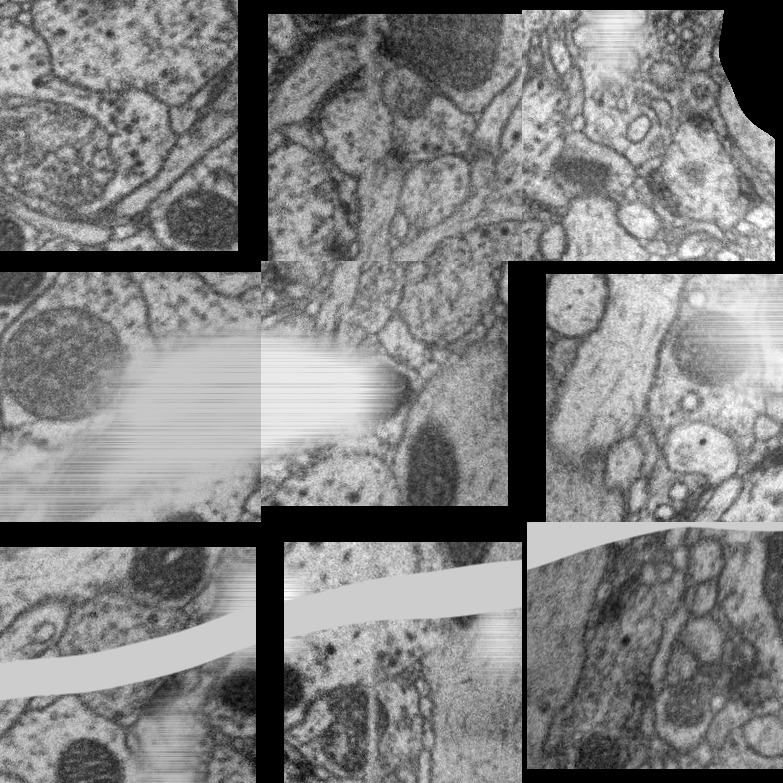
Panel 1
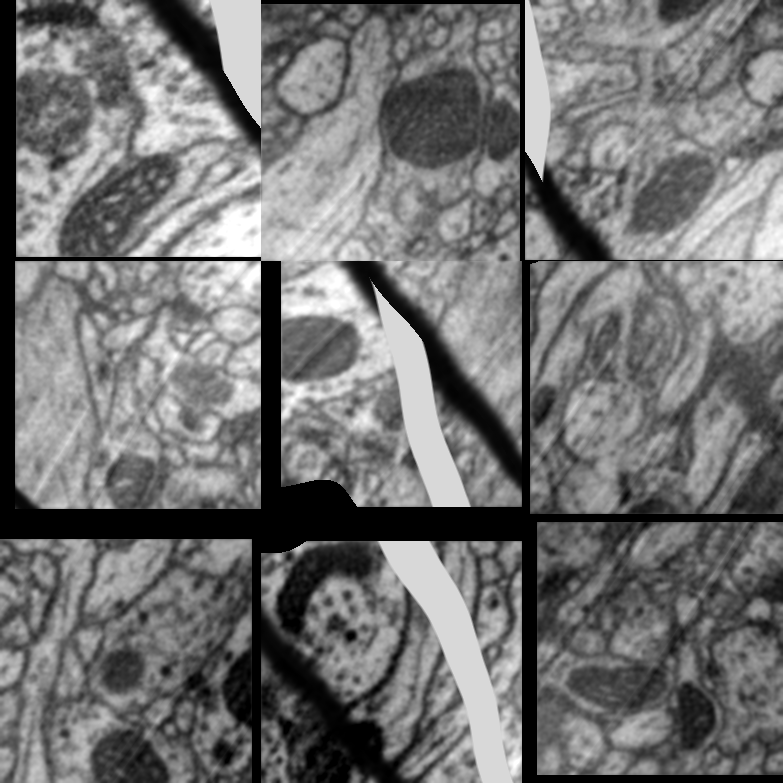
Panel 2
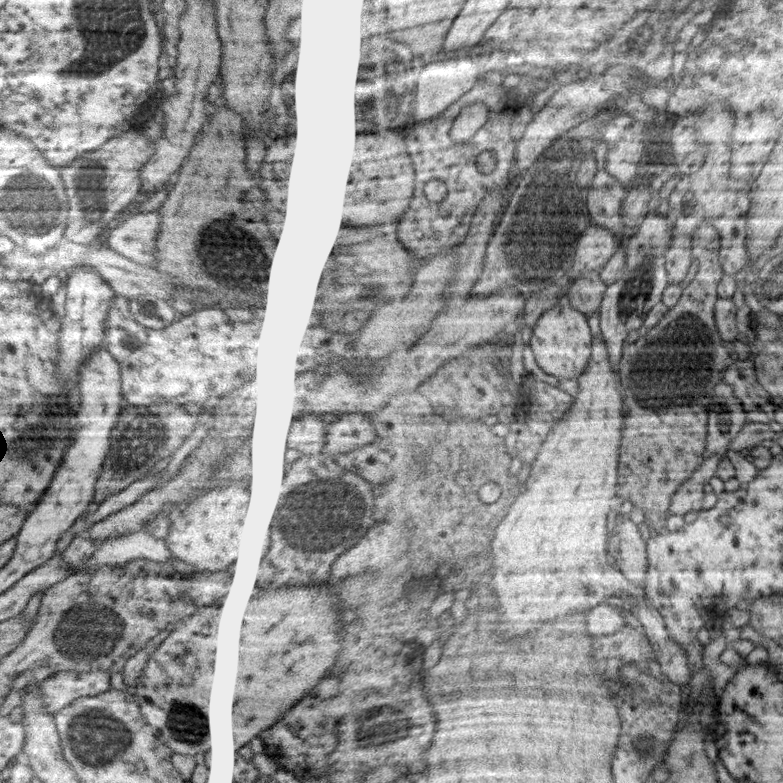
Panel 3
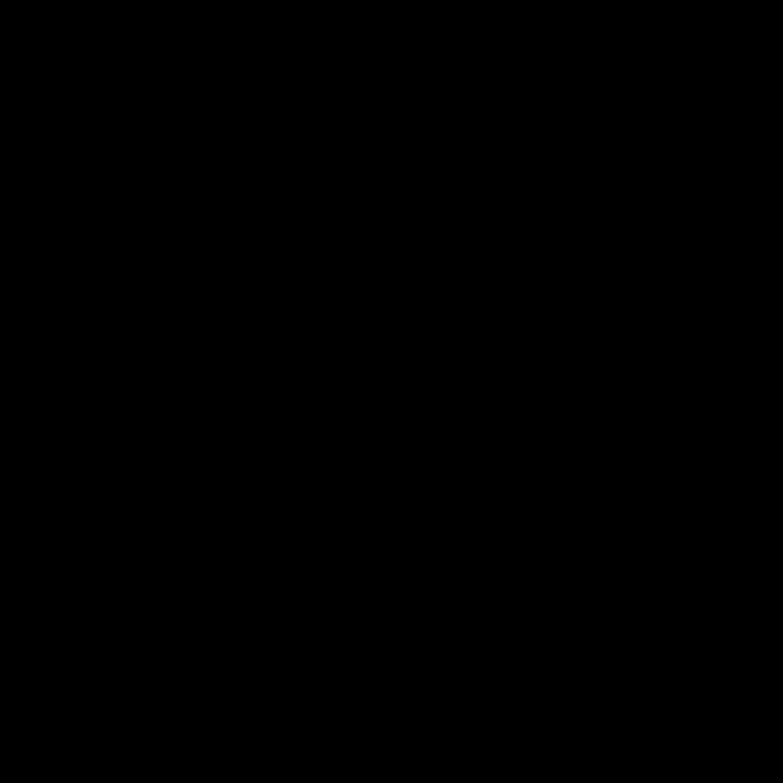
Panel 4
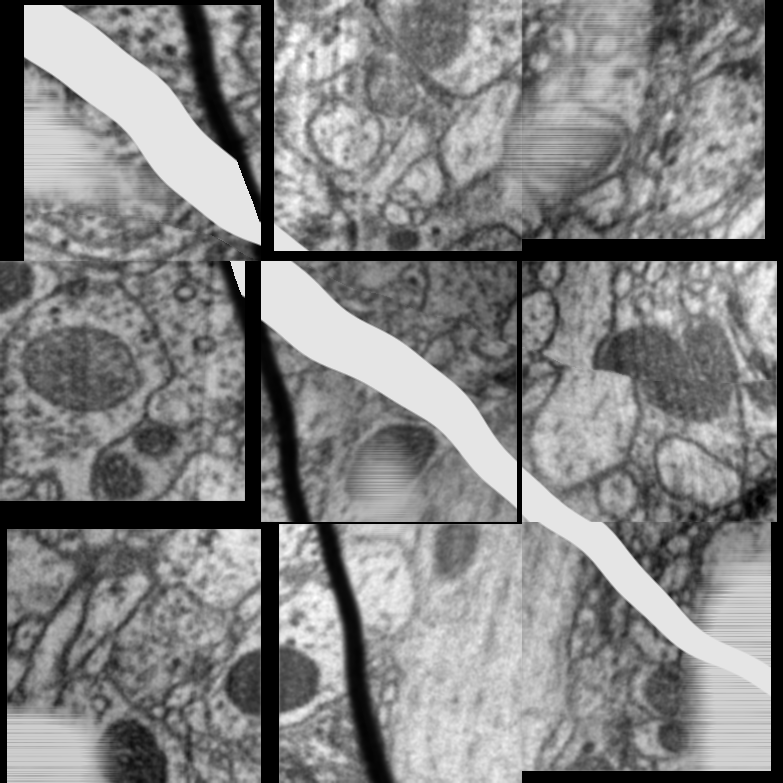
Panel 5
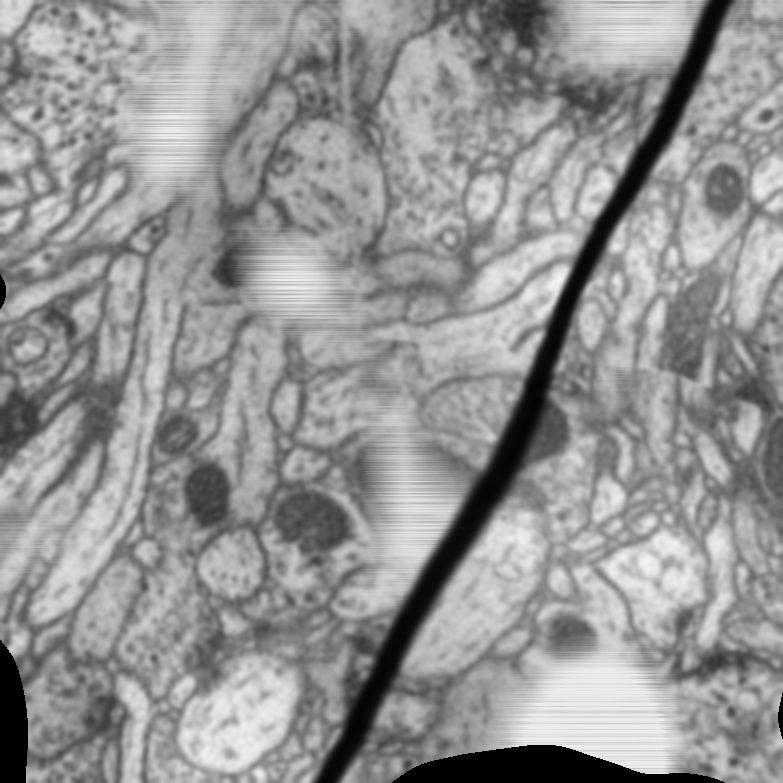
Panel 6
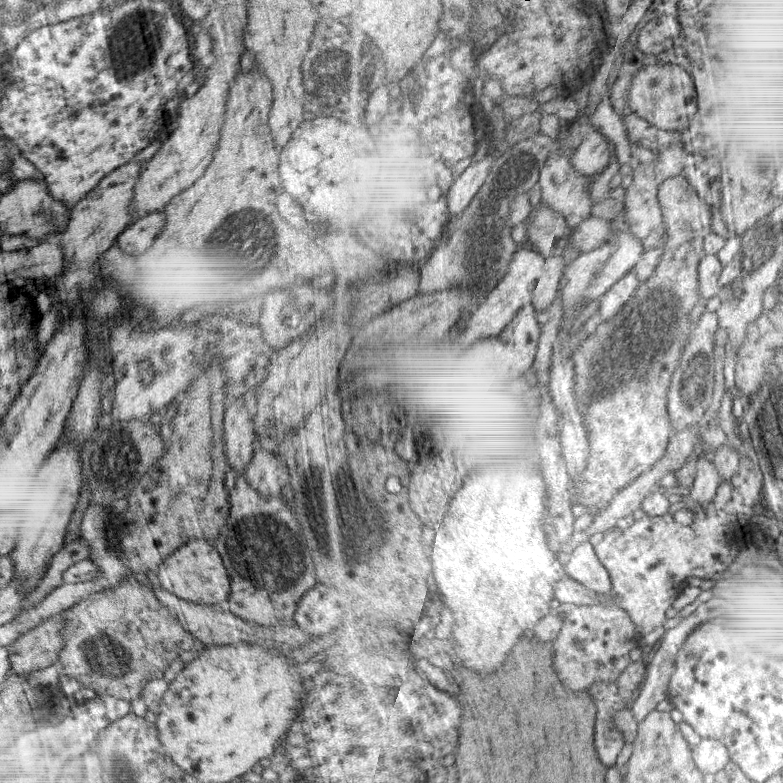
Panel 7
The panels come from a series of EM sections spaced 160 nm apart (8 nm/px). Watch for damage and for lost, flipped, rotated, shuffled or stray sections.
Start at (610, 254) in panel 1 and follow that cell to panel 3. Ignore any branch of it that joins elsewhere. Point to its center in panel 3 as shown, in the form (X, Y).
(552, 545)

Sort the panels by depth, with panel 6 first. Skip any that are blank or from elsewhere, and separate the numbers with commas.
6, 7, 3, 2, 5, 1

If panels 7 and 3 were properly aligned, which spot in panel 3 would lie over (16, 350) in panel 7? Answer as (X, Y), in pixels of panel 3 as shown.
(25, 340)

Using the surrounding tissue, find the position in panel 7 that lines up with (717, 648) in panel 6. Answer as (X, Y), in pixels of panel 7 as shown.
(705, 608)

